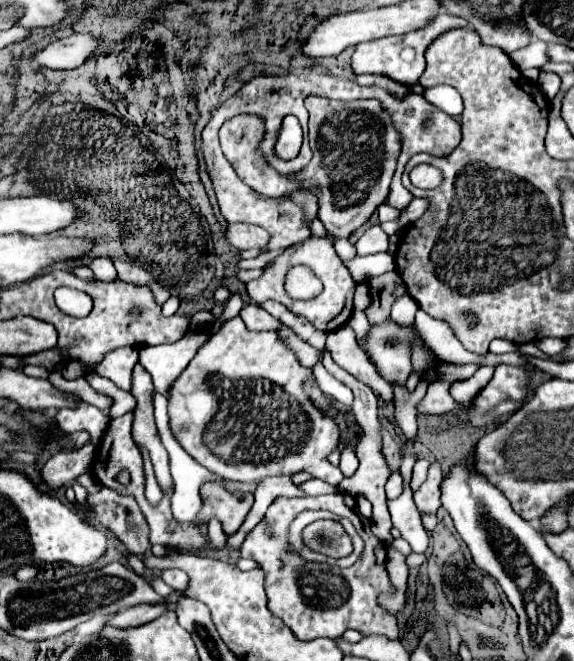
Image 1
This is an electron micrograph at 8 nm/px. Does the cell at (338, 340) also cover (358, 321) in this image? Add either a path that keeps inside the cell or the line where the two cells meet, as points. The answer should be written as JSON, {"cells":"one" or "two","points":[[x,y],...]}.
{"cells":"two","points":[[347,323],[353,328],[353,331],[356,333],[357,341],[361,343],[361,345],[363,346]]}

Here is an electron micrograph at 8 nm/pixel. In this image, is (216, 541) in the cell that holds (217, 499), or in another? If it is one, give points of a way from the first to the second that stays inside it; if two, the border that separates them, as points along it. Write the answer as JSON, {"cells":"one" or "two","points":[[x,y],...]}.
{"cells":"two","points":[[205,525],[209,522],[209,519],[211,519],[212,516],[215,516],[217,517],[217,519],[221,520],[224,532],[228,536]]}

